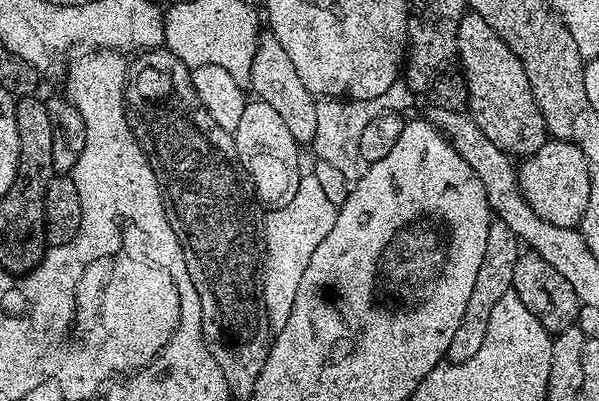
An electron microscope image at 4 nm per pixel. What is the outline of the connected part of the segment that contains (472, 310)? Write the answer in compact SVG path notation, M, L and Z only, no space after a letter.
M497 218L491 219L488 226L488 243L484 249L484 262L480 262L476 283L472 285L472 294L468 297L468 306L464 309L464 318L460 318L460 326L452 338L452 346L448 353L449 359L453 363L468 362L468 358L472 358L472 354L476 354L476 350L480 350L480 345L484 343L484 334L488 334L488 317L492 315L492 306L496 306L496 302L500 302L500 298L504 298L504 294L511 291L512 274L516 270L519 255L520 241L518 236L512 234L512 230L504 221Z

